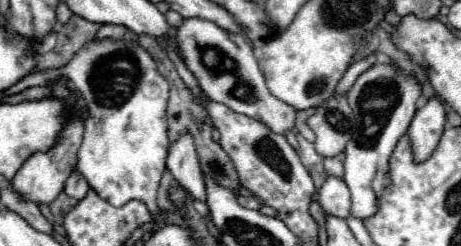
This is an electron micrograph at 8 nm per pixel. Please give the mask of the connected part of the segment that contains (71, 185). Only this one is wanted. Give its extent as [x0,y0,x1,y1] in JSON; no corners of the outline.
[64,171,88,201]

